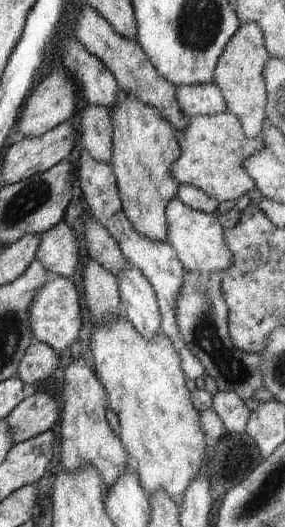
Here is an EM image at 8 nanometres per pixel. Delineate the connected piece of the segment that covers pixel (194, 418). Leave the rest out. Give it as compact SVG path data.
M122 314L120 318L116 318L114 324L108 324L108 326L95 325L92 330L92 336L90 336L90 352L92 358L94 358L94 373L97 374L98 380L102 382L102 386L108 394L109 409L111 409L119 419L119 426L121 434L119 440L122 442L125 450L135 459L136 472L139 476L139 484L148 496L155 491L163 489L178 506L182 501L186 488L189 488L190 482L195 479L202 471L206 471L203 468L203 462L206 461L206 456L210 455L211 443L205 437L204 432L199 424L199 413L194 409L191 402L191 392L186 387L186 376L182 371L181 361L178 352L174 349L172 342L163 334L157 335L152 339L143 338L133 327L132 324L124 318Z

